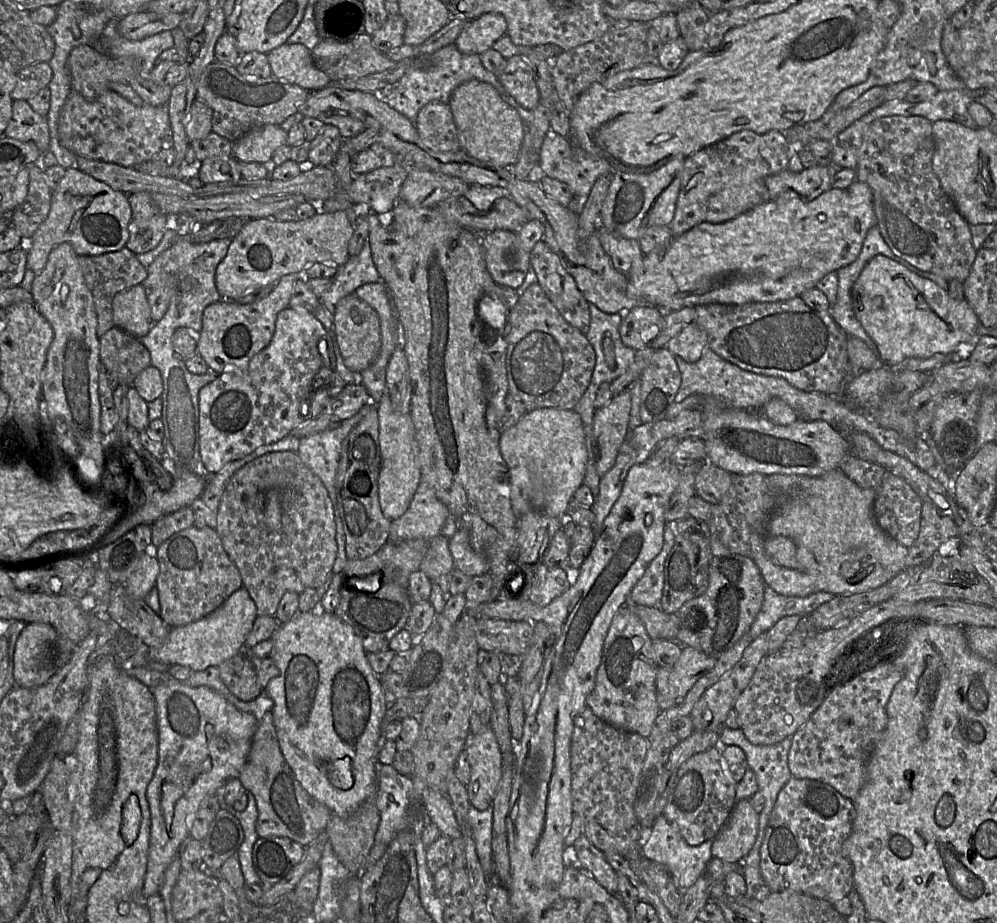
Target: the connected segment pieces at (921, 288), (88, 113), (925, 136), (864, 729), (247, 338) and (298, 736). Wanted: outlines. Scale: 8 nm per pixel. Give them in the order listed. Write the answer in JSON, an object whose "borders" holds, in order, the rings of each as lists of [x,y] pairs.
{"borders":[[[[883,256],[873,257],[853,284],[854,313],[875,343],[880,364],[894,367],[906,358],[954,354],[977,340],[979,319],[965,300],[957,300],[930,279]]],[[[107,89],[94,100],[85,99],[80,93],[71,90],[59,116],[58,137],[61,145],[77,157],[85,157],[124,167],[138,167],[154,159],[162,148],[163,141],[171,135],[169,111],[165,106],[135,106],[118,93]]],[[[890,115],[884,116],[874,120],[864,133],[863,142],[859,150],[858,166],[857,166],[857,181],[866,183],[873,194],[873,205],[876,216],[876,225],[878,226],[880,233],[891,249],[894,255],[907,261],[912,266],[919,270],[936,274],[946,281],[955,279],[961,283],[969,276],[972,264],[976,258],[977,251],[972,245],[972,238],[970,232],[970,225],[966,220],[959,214],[958,210],[954,206],[951,199],[943,191],[940,181],[933,172],[932,169],[932,157],[934,153],[934,141],[932,134],[932,122],[923,116],[901,116],[901,115]]],[[[885,661],[829,690],[821,706],[792,736],[788,755],[791,775],[829,784],[854,802],[865,783],[868,762],[885,732],[887,703],[902,677],[899,666]]],[[[306,269],[282,276],[276,287],[256,302],[240,304],[236,300],[221,299],[205,308],[202,315],[202,329],[197,334],[197,352],[210,370],[221,374],[245,366],[255,354],[268,346],[275,331],[277,315],[289,306],[297,279],[304,281],[309,279]]],[[[319,609],[298,612],[288,622],[279,624],[271,637],[274,660],[279,674],[263,690],[274,702],[273,722],[281,752],[302,788],[324,804],[332,814],[348,816],[378,789],[378,741],[388,708],[387,696],[374,673],[360,638],[353,628],[334,612]]]]}

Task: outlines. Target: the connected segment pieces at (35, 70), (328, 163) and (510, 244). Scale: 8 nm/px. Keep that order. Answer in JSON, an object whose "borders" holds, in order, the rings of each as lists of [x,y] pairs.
{"borders":[[[[47,62],[25,67],[16,76],[16,85],[11,93],[12,100],[26,100],[48,87],[52,79],[52,68]]],[[[324,125],[322,131],[311,142],[308,163],[314,167],[331,167],[343,141],[336,126]]],[[[497,230],[481,238],[486,268],[500,286],[519,288],[531,267],[530,253],[519,240],[517,232]]]]}

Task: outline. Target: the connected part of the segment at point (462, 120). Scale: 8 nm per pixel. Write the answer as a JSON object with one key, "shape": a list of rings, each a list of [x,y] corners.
{"shape":[[[470,80],[459,85],[449,101],[464,151],[493,167],[512,168],[522,147],[525,125],[518,112],[508,105],[489,83]]]}

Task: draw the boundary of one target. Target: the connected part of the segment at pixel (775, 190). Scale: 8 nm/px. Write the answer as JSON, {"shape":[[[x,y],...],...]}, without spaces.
{"shape":[[[816,165],[801,172],[786,169],[768,176],[765,184],[770,201],[779,198],[799,198],[812,201],[831,188],[835,167]]]}

